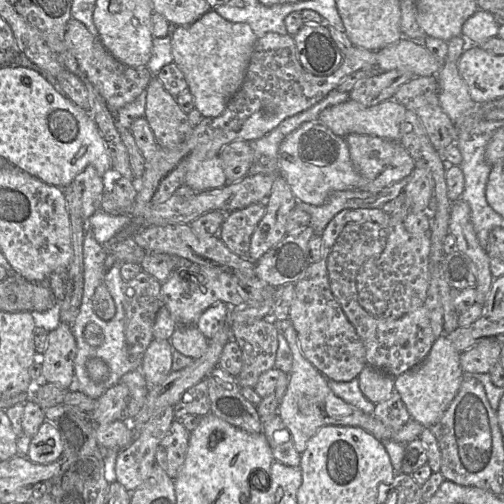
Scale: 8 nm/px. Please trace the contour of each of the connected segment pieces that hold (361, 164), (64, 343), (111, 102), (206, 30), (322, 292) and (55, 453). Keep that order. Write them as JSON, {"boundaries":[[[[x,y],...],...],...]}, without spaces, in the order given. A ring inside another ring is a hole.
{"boundaries":[[[[349,134],[344,138],[349,148],[352,164],[362,178],[362,187],[352,190],[380,191],[408,177],[415,168],[415,162],[411,155],[396,140],[363,134]]],[[[61,322],[49,332],[42,356],[42,379],[69,389],[73,381],[76,354],[77,345],[71,325]]],[[[71,18],[67,23],[65,42],[80,69],[103,97],[113,115],[145,91],[153,77],[147,67],[130,67],[115,59],[98,37],[92,35],[85,25],[76,19]]],[[[214,9],[190,25],[174,27],[171,38],[173,60],[185,75],[196,109],[204,117],[220,116],[243,84],[259,38],[247,23],[230,22]]],[[[349,209],[336,214],[321,234],[322,255],[318,262],[312,263],[303,278],[295,283],[295,295],[290,306],[289,319],[298,334],[298,343],[303,356],[327,379],[339,382],[350,382],[358,378],[367,366],[365,350],[365,332],[375,327],[379,322],[400,318],[407,313],[424,306],[430,281],[429,254],[431,249],[430,236],[414,236],[404,227],[403,221],[392,217],[382,209]]],[[[46,419],[38,432],[30,440],[27,457],[36,464],[56,462],[63,450],[62,440],[57,428]]]]}

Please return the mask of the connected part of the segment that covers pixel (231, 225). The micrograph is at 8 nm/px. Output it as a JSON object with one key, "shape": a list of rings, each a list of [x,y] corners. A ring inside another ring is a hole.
{"shape":[[[257,203],[227,213],[218,232],[219,238],[231,252],[248,258],[251,237],[265,212],[265,204]]]}

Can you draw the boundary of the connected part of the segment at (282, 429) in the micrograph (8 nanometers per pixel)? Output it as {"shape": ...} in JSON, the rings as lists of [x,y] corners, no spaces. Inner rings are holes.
{"shape":[[[279,414],[271,415],[263,422],[263,433],[275,461],[290,467],[300,466],[301,454],[296,450],[293,436]]]}

